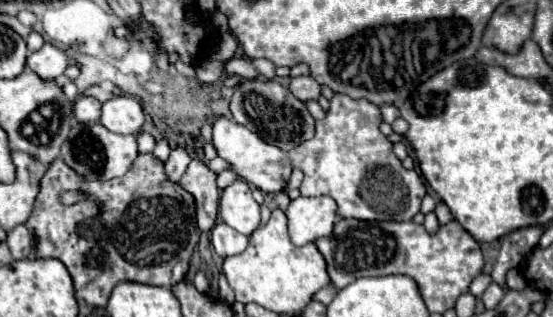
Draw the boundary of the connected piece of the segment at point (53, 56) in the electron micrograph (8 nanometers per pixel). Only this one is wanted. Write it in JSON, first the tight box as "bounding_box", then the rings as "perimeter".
{"bounding_box":[26,43,68,81],"perimeter":[[[44,43],[44,47],[40,51],[28,55],[26,65],[30,71],[40,75],[40,79],[56,81],[64,73],[64,69],[68,67],[68,57],[64,51],[56,49],[54,45]]]}

